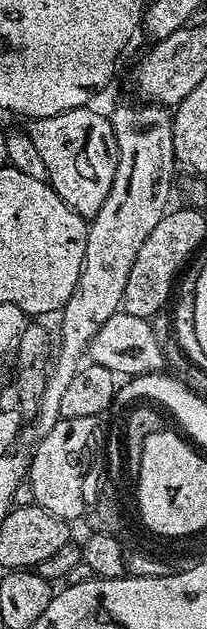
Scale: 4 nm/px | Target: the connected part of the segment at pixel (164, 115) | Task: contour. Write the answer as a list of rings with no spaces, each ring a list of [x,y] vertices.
[[[141,105],[145,107],[117,107],[111,111],[115,141],[117,142],[117,168],[115,181],[111,181],[111,193],[107,193],[107,201],[103,201],[103,209],[89,223],[87,237],[87,253],[83,257],[83,269],[79,273],[79,281],[75,285],[75,293],[67,301],[60,312],[61,344],[56,344],[57,360],[51,363],[51,370],[46,377],[46,387],[43,389],[42,400],[39,401],[38,412],[27,423],[23,431],[24,442],[36,445],[61,418],[59,401],[64,391],[75,377],[78,367],[82,366],[89,350],[89,342],[99,333],[99,329],[111,316],[122,310],[123,289],[127,289],[127,277],[131,277],[131,265],[135,265],[135,257],[139,257],[139,249],[143,249],[143,241],[151,237],[151,229],[159,225],[159,221],[170,210],[169,194],[173,191],[173,170],[179,164],[173,153],[173,117],[166,108],[160,105]]]

